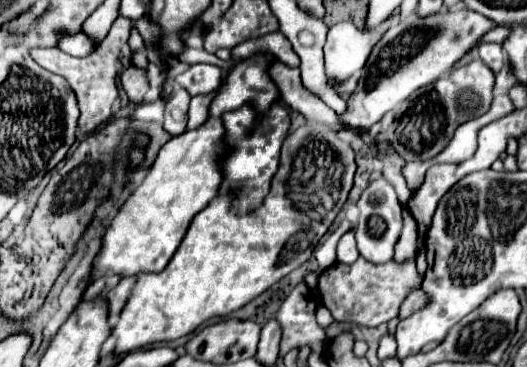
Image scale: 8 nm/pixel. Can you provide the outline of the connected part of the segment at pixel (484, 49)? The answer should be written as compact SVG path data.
M481 43L479 49L477 49L477 53L479 53L479 59L481 59L491 71L499 71L499 69L503 67L505 55L503 55L501 45L497 45L497 43Z

